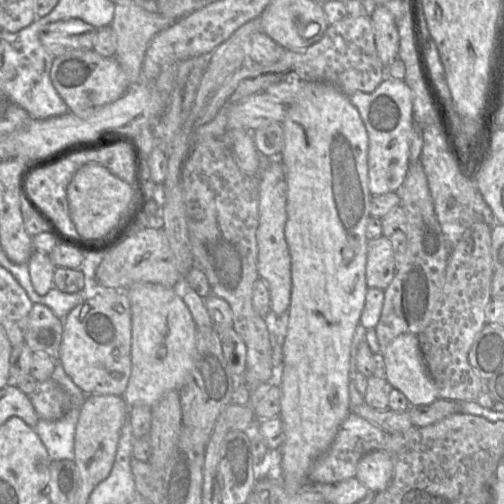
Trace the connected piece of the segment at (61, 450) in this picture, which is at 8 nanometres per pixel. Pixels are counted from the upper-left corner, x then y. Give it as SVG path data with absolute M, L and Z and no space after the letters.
M56 362L51 378L68 394L70 408L58 420L40 419L33 429L45 446L51 461L63 459L74 461L76 426L87 395L65 373L59 362Z

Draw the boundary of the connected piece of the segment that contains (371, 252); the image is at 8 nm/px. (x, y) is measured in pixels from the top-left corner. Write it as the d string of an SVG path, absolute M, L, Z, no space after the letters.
M383 235L367 243L366 284L369 288L385 290L396 273L395 258L390 241Z

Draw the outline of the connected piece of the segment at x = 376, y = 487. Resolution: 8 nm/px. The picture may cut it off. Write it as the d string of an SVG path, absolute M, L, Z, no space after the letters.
M375 450L364 455L357 464L356 478L369 492L384 491L393 477L393 462L384 450Z

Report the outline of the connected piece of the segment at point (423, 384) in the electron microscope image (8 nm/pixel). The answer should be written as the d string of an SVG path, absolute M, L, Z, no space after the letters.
M400 334L382 354L385 378L407 397L410 405L426 405L439 398L415 334Z

